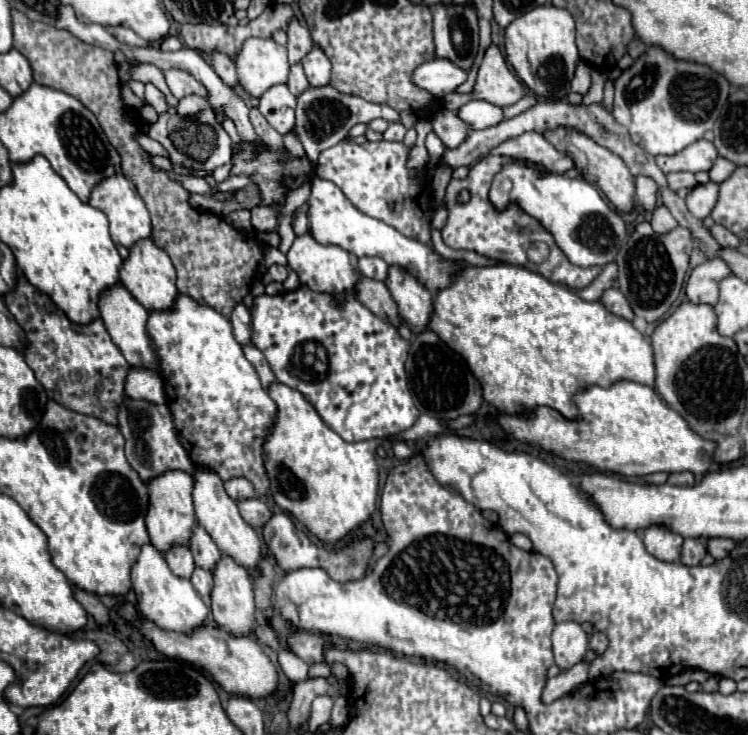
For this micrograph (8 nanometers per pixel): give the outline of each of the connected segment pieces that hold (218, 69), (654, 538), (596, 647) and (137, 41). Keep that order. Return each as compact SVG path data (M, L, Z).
M212 52L210 54L210 62L212 62L212 68L214 72L228 84L228 86L234 86L238 80L236 80L236 70L234 70L234 62L230 56L222 54L222 52Z
M648 526L642 530L642 540L646 550L656 556L658 560L666 562L676 562L680 558L680 548L682 548L682 536L672 532L668 526Z
M594 632L592 638L590 638L590 648L592 648L596 654L602 654L602 652L608 648L608 638L606 638L606 634Z
M106 26L106 30L116 36L118 42L124 42L124 44L130 44L130 46L148 46L146 40L142 40L134 30L126 28L126 26Z

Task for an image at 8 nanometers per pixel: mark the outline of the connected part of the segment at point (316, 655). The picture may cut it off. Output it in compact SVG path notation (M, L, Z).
M296 632L290 640L290 650L302 658L306 664L314 664L314 662L322 662L324 660L324 646L322 646L322 638L320 634L314 632Z

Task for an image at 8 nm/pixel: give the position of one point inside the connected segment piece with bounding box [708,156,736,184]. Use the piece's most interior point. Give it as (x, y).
(721, 168)

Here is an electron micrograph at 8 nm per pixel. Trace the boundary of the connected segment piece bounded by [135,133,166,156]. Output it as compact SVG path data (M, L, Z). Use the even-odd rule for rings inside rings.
M138 133L135 135L135 139L148 154L160 154L160 156L166 156L166 150L160 146L160 143L153 141L147 134Z

